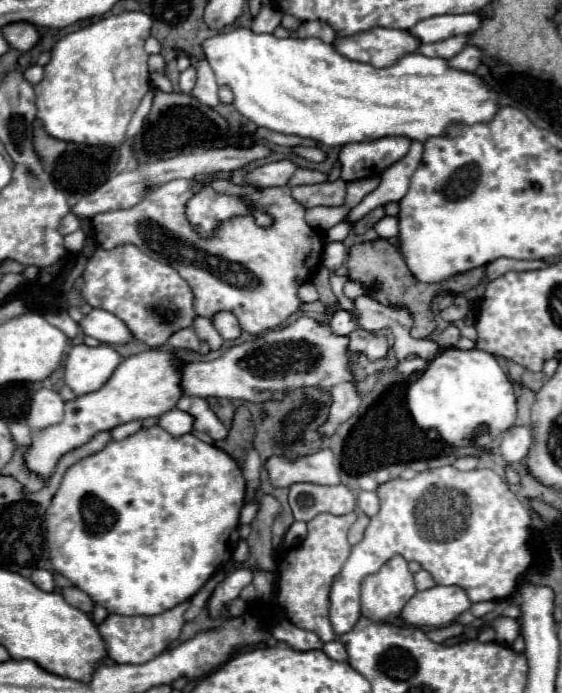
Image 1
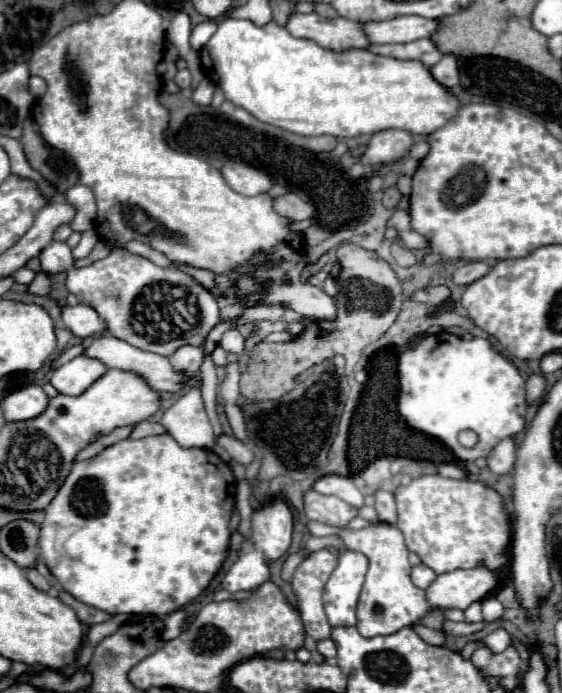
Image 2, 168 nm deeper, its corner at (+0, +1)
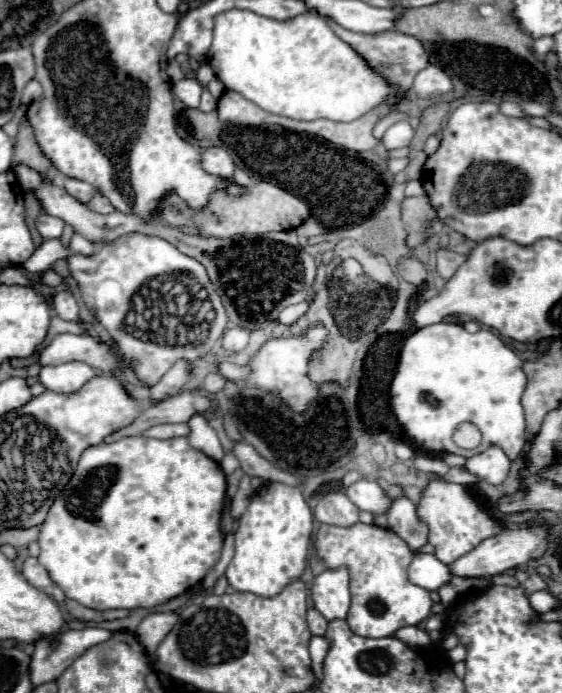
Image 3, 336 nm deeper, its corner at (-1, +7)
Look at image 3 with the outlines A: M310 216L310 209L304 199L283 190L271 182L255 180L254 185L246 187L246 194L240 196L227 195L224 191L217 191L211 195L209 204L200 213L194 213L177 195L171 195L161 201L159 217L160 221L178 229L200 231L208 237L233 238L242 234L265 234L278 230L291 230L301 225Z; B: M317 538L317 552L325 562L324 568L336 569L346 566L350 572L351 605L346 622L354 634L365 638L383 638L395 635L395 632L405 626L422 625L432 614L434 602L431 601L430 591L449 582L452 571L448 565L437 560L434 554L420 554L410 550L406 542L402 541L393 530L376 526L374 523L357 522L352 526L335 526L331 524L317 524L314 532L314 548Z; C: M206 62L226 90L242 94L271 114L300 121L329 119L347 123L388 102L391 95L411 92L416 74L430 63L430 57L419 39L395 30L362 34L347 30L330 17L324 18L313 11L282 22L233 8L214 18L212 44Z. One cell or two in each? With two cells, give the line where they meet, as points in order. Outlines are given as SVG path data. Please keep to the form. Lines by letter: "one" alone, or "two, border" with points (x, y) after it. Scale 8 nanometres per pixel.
A: one
B: two, border (417, 552), (408, 563), (407, 576), (413, 583), (429, 591)
C: two, border (325, 18), (326, 23), (339, 37), (346, 41), (372, 67), (396, 84), (400, 91)

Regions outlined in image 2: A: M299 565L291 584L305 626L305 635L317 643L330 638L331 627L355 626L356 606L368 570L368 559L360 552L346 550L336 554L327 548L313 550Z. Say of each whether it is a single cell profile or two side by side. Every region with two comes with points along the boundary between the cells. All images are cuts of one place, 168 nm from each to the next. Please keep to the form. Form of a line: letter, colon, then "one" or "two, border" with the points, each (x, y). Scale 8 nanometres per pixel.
A: two, border (338, 554), (336, 564), (323, 585), (321, 596), (323, 611), (330, 627)

